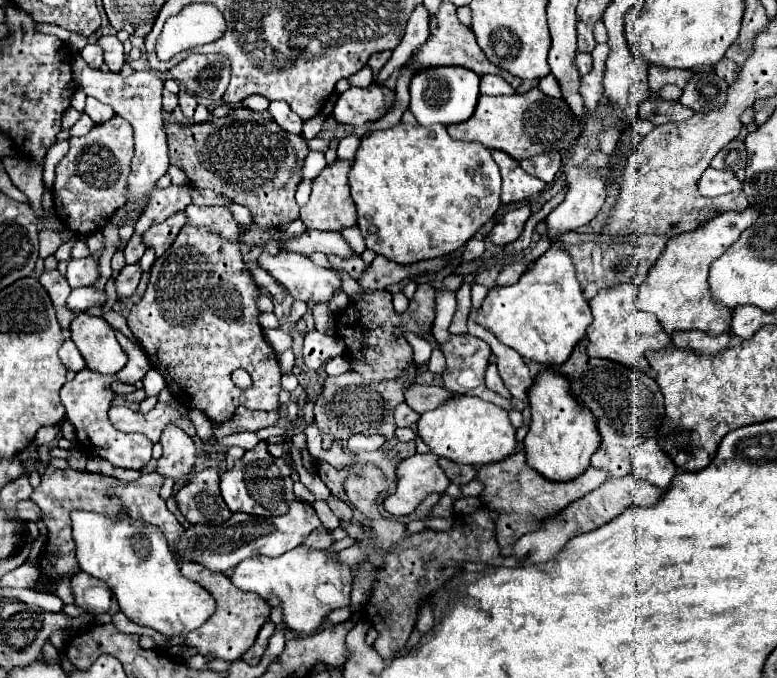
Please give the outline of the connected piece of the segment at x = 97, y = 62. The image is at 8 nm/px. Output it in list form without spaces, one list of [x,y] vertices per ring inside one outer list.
[[[92,43],[92,45],[86,45],[82,51],[80,51],[80,57],[86,61],[88,67],[92,69],[100,69],[102,63],[104,63],[104,57],[102,57],[102,47]]]

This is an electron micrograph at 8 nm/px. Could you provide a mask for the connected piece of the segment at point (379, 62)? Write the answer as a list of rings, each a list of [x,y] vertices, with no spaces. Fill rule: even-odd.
[[[380,51],[380,53],[374,53],[374,55],[368,59],[368,65],[370,65],[372,71],[374,71],[374,77],[376,77],[376,71],[380,71],[380,67],[390,59],[390,55],[392,55],[392,51]]]

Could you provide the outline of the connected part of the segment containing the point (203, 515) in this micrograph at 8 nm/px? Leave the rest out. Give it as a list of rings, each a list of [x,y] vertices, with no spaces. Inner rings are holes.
[[[206,467],[176,493],[176,503],[190,523],[224,523],[232,515],[220,495],[218,481],[218,469]]]

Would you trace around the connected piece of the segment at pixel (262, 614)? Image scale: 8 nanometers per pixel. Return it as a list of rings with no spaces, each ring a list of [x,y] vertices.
[[[182,563],[180,571],[186,579],[202,585],[216,599],[214,615],[202,627],[186,633],[184,645],[194,647],[200,655],[214,655],[222,661],[240,659],[252,647],[262,623],[268,619],[270,605],[256,593],[244,593],[238,587],[234,587],[224,573],[210,573],[206,567],[200,567],[198,563]]]

